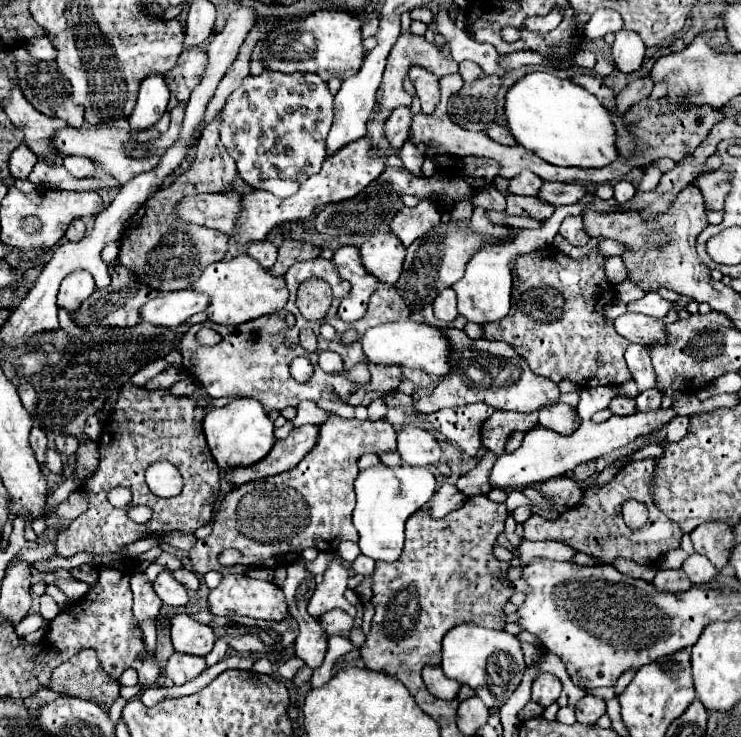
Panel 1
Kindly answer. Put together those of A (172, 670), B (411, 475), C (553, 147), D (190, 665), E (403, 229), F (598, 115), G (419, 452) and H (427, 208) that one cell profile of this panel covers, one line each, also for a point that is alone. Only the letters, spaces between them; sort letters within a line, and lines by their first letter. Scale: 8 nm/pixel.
A D
B
C F
E H
G

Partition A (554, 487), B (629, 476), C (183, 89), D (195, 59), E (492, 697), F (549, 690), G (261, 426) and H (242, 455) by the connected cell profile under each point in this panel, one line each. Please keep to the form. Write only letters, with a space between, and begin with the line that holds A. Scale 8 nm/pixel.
A
B
C D
E
F
G H

